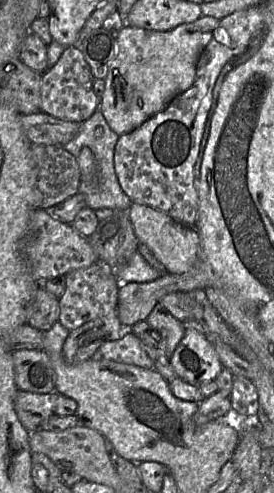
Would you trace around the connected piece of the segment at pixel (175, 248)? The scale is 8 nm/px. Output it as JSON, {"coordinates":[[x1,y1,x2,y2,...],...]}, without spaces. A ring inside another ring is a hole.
{"coordinates":[[132,203,129,219,139,243,147,246,162,264,164,272,183,274,190,271,198,260,199,237,195,227,184,226,164,212,152,207]]}

